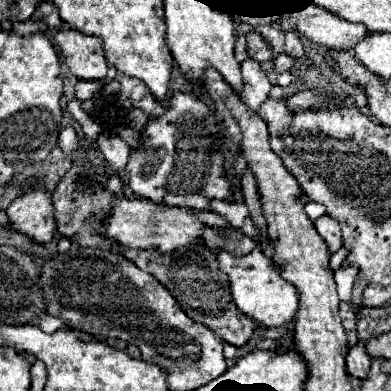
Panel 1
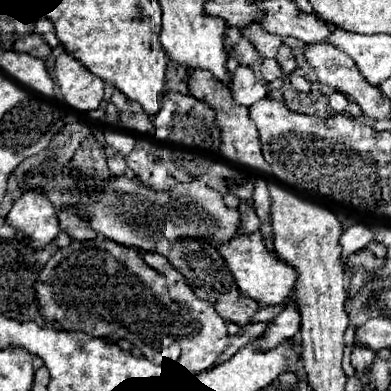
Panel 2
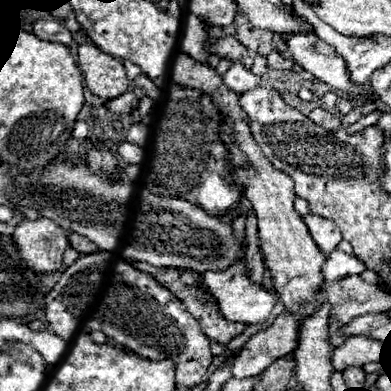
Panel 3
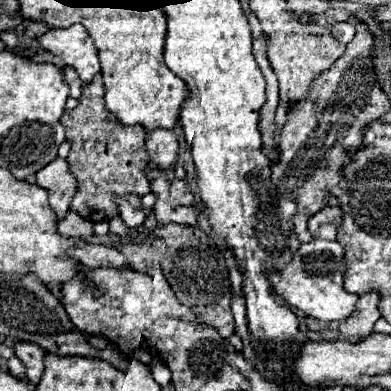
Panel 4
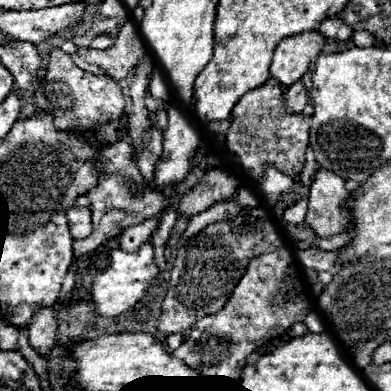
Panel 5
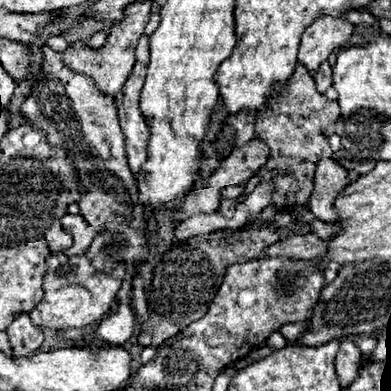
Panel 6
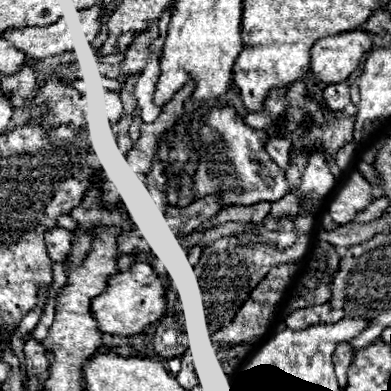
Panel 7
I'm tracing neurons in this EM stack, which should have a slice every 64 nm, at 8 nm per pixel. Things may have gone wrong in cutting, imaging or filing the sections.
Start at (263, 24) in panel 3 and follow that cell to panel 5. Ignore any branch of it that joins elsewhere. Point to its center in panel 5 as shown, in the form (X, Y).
(30, 26)

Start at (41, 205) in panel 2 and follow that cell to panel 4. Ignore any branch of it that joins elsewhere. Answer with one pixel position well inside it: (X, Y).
(57, 178)

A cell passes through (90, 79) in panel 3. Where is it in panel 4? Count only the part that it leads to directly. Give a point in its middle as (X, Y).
(76, 48)

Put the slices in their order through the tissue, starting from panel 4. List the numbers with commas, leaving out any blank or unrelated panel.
4, 6, 5, 7, 1, 2, 3

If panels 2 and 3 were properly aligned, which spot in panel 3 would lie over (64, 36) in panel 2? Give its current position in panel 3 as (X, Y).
(84, 21)

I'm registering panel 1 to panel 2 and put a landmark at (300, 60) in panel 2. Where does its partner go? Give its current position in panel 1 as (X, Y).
(304, 58)

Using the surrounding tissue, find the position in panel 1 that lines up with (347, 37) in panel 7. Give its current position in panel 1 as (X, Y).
(76, 32)

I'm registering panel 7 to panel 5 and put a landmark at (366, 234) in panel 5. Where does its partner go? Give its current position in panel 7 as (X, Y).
(378, 210)

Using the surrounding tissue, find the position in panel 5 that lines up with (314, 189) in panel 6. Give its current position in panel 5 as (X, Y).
(307, 198)

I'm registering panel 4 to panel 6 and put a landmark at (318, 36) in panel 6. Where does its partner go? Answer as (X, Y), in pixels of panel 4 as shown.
(80, 47)

